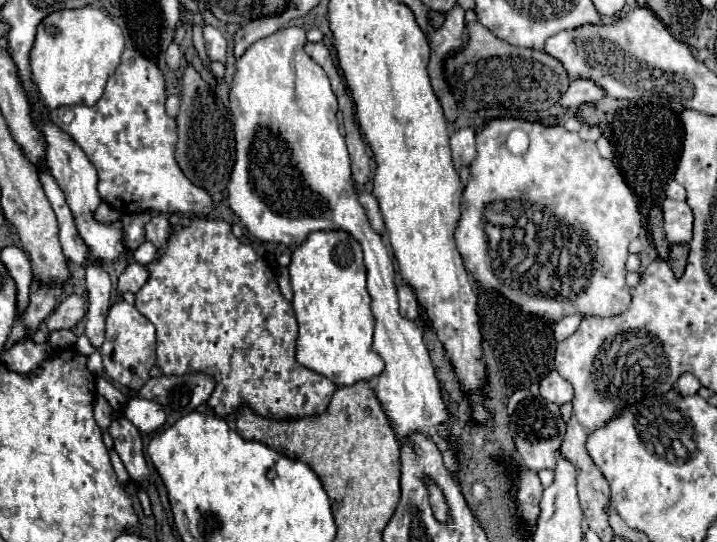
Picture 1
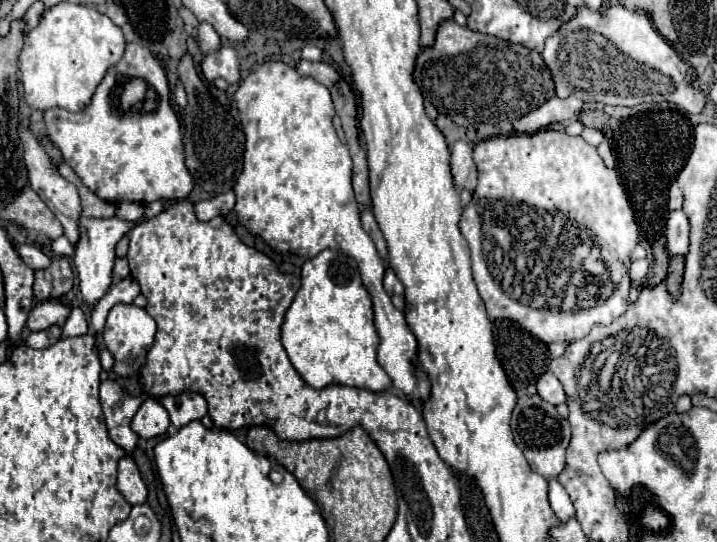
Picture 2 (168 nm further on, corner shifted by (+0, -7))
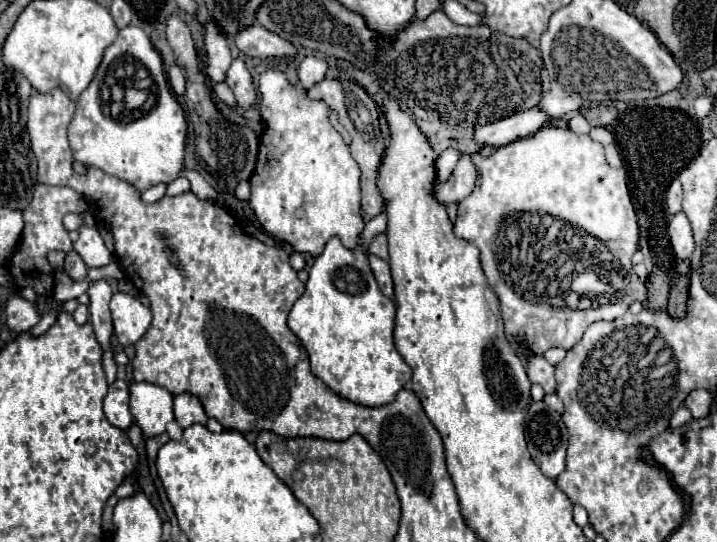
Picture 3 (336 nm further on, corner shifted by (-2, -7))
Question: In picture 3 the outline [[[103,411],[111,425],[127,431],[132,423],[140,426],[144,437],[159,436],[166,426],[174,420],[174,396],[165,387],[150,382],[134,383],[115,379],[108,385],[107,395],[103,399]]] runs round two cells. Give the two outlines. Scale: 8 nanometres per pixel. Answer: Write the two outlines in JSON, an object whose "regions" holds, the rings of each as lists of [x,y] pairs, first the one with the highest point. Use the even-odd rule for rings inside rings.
{"regions":[[[[115,379],[113,384],[108,385],[107,395],[103,399],[103,411],[109,423],[125,431],[135,422],[130,412],[129,389],[129,382]]],[[[150,382],[129,384],[129,406],[144,437],[159,436],[174,420],[174,396],[165,387]]]]}

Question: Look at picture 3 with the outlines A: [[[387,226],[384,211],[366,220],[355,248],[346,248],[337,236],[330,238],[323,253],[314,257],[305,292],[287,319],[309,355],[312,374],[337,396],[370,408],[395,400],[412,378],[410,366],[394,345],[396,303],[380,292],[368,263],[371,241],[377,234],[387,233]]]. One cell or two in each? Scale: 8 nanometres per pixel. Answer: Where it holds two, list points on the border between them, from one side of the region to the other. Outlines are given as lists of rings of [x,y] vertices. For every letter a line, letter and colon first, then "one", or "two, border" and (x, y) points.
A: one

